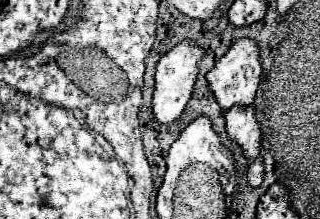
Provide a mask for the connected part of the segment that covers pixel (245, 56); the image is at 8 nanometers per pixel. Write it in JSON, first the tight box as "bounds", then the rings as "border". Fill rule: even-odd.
{"bounds":[207,38,261,114],"border":[[[241,38],[237,40],[227,54],[217,60],[217,64],[213,66],[211,72],[207,72],[207,86],[213,92],[215,100],[221,106],[221,112],[225,114],[231,106],[249,106],[255,98],[255,90],[259,86],[259,78],[261,78],[261,64],[259,64],[259,48],[255,46],[255,42],[251,42],[249,38]]]}

